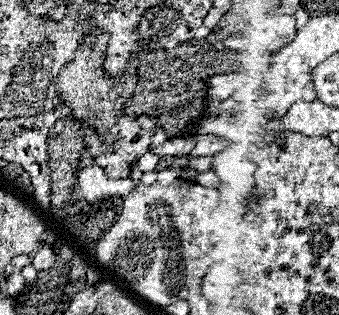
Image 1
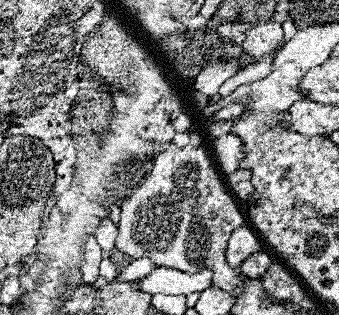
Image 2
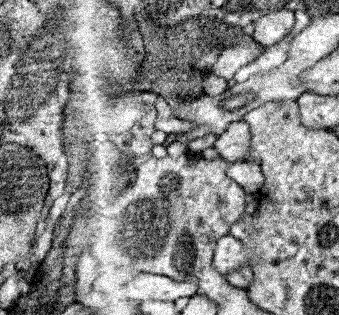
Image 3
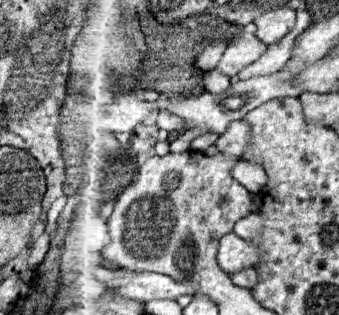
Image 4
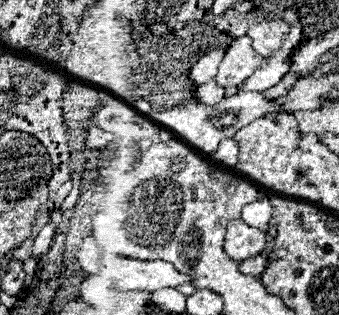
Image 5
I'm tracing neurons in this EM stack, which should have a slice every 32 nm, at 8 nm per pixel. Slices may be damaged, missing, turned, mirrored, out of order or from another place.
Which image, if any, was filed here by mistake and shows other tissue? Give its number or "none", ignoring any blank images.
none

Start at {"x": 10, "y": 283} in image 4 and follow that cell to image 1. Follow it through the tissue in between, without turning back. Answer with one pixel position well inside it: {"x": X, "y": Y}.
{"x": 17, "y": 283}

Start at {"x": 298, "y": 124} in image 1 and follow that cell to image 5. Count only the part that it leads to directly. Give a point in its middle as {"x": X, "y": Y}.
{"x": 337, "y": 117}

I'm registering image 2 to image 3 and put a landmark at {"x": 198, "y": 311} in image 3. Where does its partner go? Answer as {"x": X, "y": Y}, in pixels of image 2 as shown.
{"x": 210, "y": 305}

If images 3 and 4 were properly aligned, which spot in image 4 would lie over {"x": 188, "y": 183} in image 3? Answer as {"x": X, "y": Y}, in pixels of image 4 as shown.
{"x": 190, "y": 182}

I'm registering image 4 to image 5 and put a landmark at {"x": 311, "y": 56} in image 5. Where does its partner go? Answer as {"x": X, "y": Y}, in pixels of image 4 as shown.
{"x": 317, "y": 42}

